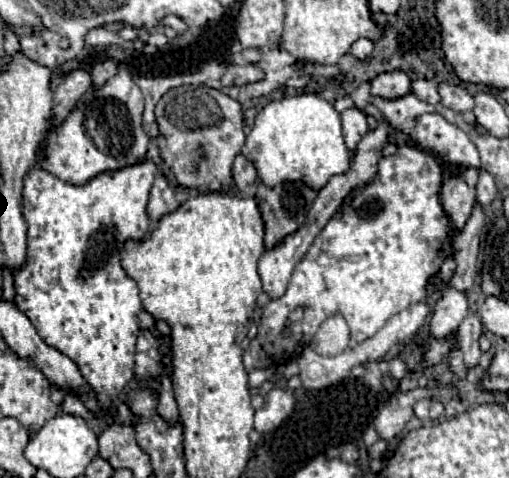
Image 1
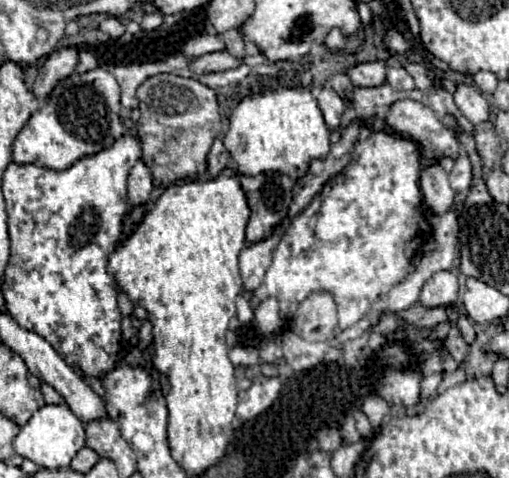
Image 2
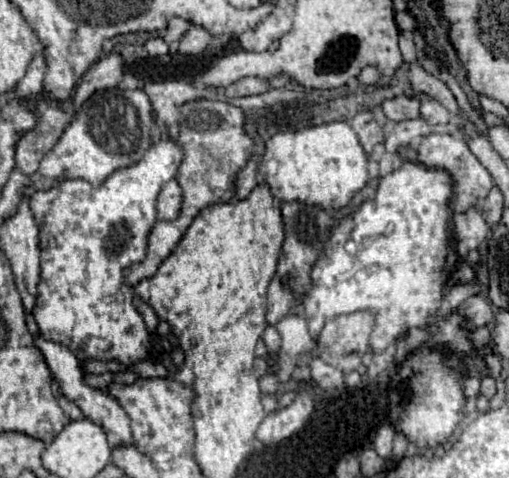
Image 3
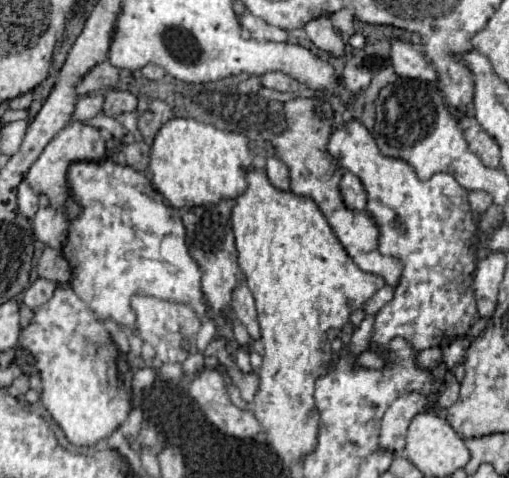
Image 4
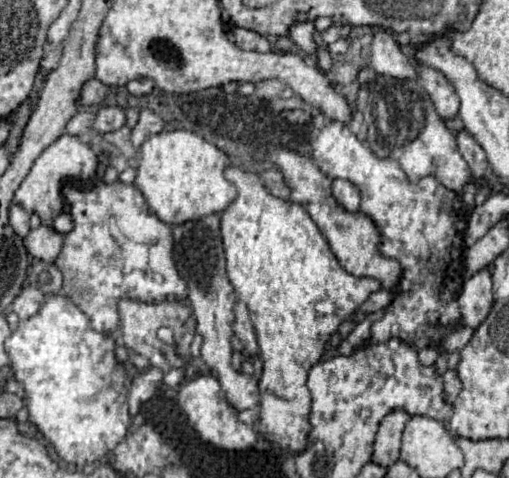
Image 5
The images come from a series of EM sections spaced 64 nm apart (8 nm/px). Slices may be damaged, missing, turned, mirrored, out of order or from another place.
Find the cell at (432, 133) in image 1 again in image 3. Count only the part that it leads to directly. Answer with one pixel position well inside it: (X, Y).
(451, 155)

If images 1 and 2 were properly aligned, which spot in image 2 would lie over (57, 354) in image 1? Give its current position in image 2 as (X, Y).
(39, 344)

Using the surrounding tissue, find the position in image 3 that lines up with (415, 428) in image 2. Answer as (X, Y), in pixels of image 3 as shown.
(438, 457)

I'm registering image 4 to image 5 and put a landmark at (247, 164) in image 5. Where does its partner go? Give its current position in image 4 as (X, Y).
(257, 156)

